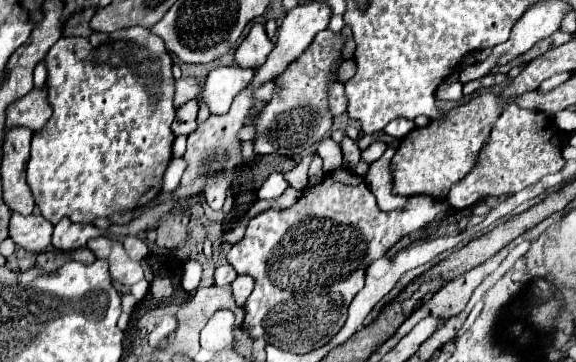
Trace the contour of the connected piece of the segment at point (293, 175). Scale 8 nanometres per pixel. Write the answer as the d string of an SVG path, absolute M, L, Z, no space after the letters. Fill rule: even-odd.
M305 155L291 171L287 171L287 173L283 175L285 181L287 181L291 187L303 191L305 185L307 185L307 169L309 169L309 163L311 163L311 157Z

